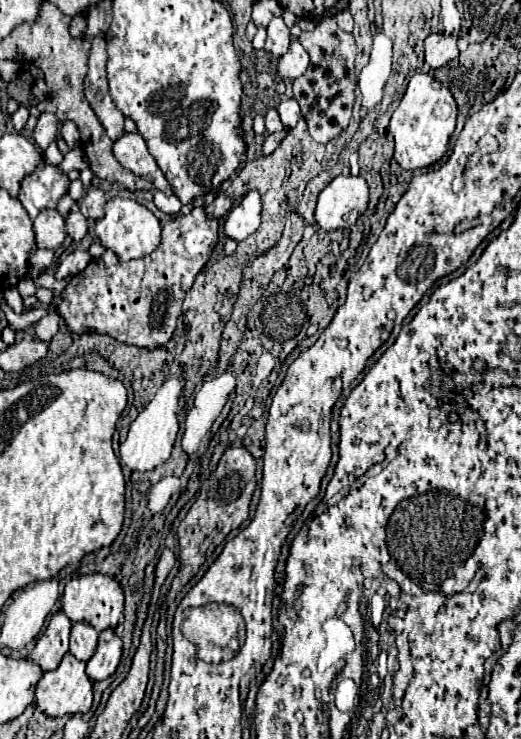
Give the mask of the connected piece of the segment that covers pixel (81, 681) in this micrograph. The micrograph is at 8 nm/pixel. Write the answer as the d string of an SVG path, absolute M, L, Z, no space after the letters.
M66 653L56 671L44 673L36 685L36 707L48 717L64 717L76 713L88 713L92 707L92 681L86 675L86 665L78 661L72 653Z

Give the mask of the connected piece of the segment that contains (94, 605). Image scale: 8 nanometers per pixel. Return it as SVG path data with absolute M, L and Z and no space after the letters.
M102 573L76 577L70 583L66 583L66 587L64 587L62 611L72 623L78 623L78 621L88 623L96 631L114 629L124 619L124 615L122 615L122 611L124 611L124 593L112 577L102 575Z

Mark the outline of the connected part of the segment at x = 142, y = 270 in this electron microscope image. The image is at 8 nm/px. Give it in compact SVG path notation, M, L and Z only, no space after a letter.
M194 207L188 215L174 217L162 227L162 243L150 255L142 259L132 259L128 263L118 261L112 251L104 251L98 259L92 259L84 271L74 275L60 293L62 303L58 305L58 315L66 321L70 333L102 333L120 343L136 345L142 349L156 349L170 341L176 321L182 315L182 301L192 287L196 275L206 265L214 245L218 241L218 221L208 219L202 207Z

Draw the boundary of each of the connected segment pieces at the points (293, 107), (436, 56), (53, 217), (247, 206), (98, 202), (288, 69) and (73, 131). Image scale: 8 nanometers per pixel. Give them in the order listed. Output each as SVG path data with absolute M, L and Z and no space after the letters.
M284 99L284 101L280 101L278 113L280 113L280 119L282 119L284 127L288 127L288 129L292 129L298 123L298 119L302 117L300 105L298 105L296 99Z
M434 33L428 35L428 39L424 41L424 49L426 49L426 65L430 69L438 69L442 65L446 65L448 61L458 57L458 47L456 47L456 39L452 35L444 35L444 33Z
M56 209L42 211L34 219L34 231L36 231L36 245L40 249L56 249L66 239L64 217Z
M258 191L246 193L240 205L232 207L228 211L228 217L224 219L226 237L234 241L244 241L248 235L252 235L256 227L260 227L260 211L262 211L260 193Z
M88 189L86 195L80 199L80 211L88 219L100 219L104 215L104 207L106 207L106 199L100 189Z
M294 39L290 43L288 53L282 55L280 61L278 61L278 75L282 79L292 79L294 81L296 77L300 77L300 75L306 73L308 65L310 65L308 51L302 47L302 43L298 39Z
M72 121L63 122L61 137L66 141L70 149L74 149L80 145L79 130Z

